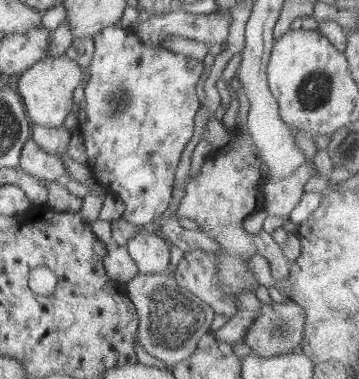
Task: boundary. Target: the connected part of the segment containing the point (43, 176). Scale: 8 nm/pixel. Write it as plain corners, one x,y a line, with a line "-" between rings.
31,136
21,150
19,168
45,182
66,180
67,169
61,158
40,148

